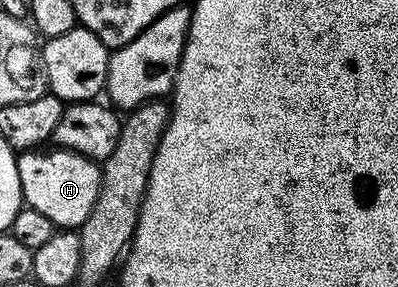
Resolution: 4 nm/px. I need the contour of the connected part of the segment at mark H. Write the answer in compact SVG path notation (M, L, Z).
M55 147L54 152L46 151L28 151L18 156L18 173L25 207L40 210L40 214L44 214L44 218L48 218L59 229L77 229L84 218L88 218L96 202L102 177L99 165L79 152L68 152L64 148Z

